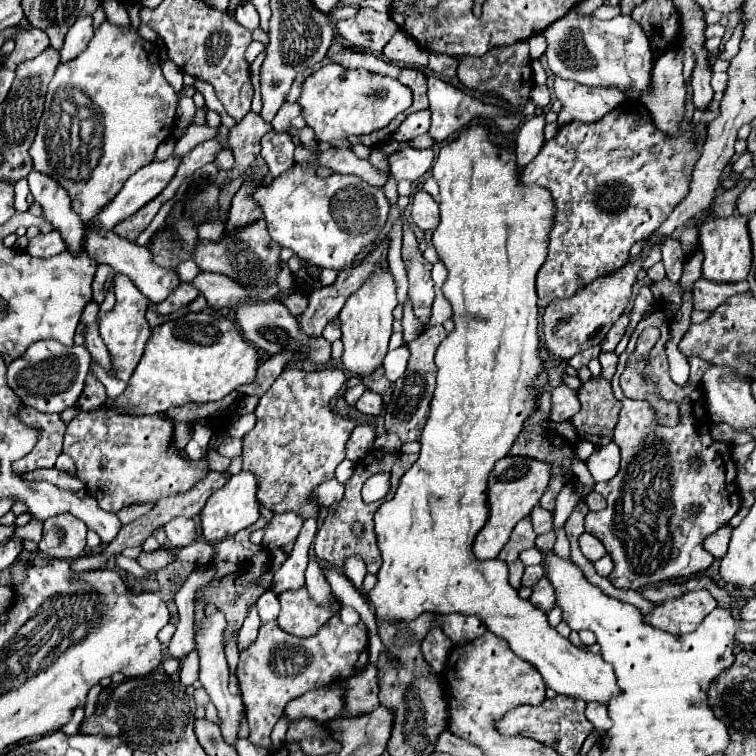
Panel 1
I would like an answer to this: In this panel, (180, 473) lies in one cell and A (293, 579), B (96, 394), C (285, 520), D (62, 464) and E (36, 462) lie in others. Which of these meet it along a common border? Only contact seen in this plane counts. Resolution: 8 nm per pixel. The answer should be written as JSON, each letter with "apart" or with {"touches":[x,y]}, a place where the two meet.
{"A":"apart","B":{"touches":[91,410]},"C":"apart","D":{"touches":[71,460]},"E":{"touches":[63,438]}}

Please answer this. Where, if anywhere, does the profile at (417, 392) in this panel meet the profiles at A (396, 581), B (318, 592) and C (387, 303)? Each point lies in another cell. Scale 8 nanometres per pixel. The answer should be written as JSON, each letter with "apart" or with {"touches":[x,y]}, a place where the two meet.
{"A":{"touches":[435,387]},"B":"apart","C":"apart"}

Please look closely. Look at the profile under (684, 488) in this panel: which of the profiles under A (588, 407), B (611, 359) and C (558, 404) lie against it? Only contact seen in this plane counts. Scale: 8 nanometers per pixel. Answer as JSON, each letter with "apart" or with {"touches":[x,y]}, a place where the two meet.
{"A":{"touches":[619,411]},"B":{"touches":[616,368]},"C":"apart"}

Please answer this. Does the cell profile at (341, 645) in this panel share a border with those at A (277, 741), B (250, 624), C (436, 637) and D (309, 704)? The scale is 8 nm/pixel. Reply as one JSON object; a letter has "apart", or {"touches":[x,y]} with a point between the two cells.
{"A":{"touches":[271,732]},"B":{"touches":[254,640]},"C":"apart","D":{"touches":[301,695]}}

